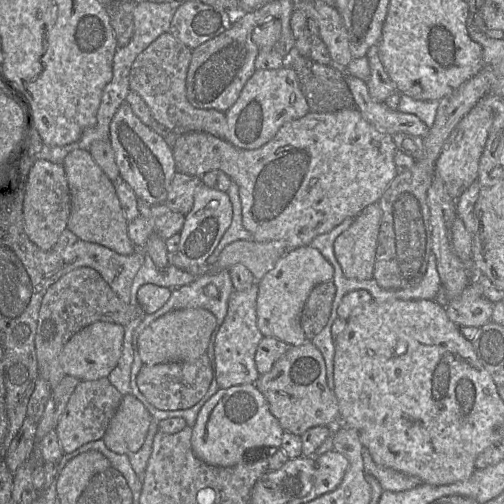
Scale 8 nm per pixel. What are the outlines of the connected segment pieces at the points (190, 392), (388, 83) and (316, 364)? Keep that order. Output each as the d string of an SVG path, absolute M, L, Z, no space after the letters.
M204 354L190 362L143 366L136 377L136 384L151 406L162 411L174 411L189 409L196 405L207 393L211 380L211 363Z
M379 44L369 48L366 58L370 68L370 76L366 81L369 94L375 101L384 103L398 89L382 65L379 55Z
M309 340L302 345L292 346L268 373L259 376L255 385L285 432L302 436L310 428L323 425L332 428L340 420L337 397L327 385L323 355Z

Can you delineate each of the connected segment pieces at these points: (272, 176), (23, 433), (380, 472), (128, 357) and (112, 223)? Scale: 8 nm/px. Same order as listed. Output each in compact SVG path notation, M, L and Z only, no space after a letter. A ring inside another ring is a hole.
M356 107L333 113L309 112L302 118L282 125L269 142L254 150L237 148L227 140L206 132L187 132L178 135L176 142L172 147L177 172L185 173L197 178L201 178L204 174L212 170L220 170L227 174L239 187L239 195L242 205L242 223L244 228L252 234L253 240L256 242L282 243L286 249L296 249L311 245L311 242L315 237L330 232L346 218L355 218L367 205L378 202L390 182L397 175L394 163L394 156L397 151L393 137L378 131L374 126L368 123Z
M27 417L8 449L6 463L8 469L15 474L25 463L28 463L34 443L36 442L36 426L38 423Z
M367 448L362 449L365 474L374 476L384 490L400 492L418 487L422 480L413 475L409 475L391 468L386 468L376 464Z
M138 316L124 326L122 355L117 366L107 377L123 397L131 394L130 373L133 363L132 337L134 330L139 326L143 318L144 316Z
M75 149L68 153L63 166L71 195L67 229L82 240L101 244L122 255L133 254L138 248L128 235L129 221L122 210L114 182L85 149Z

